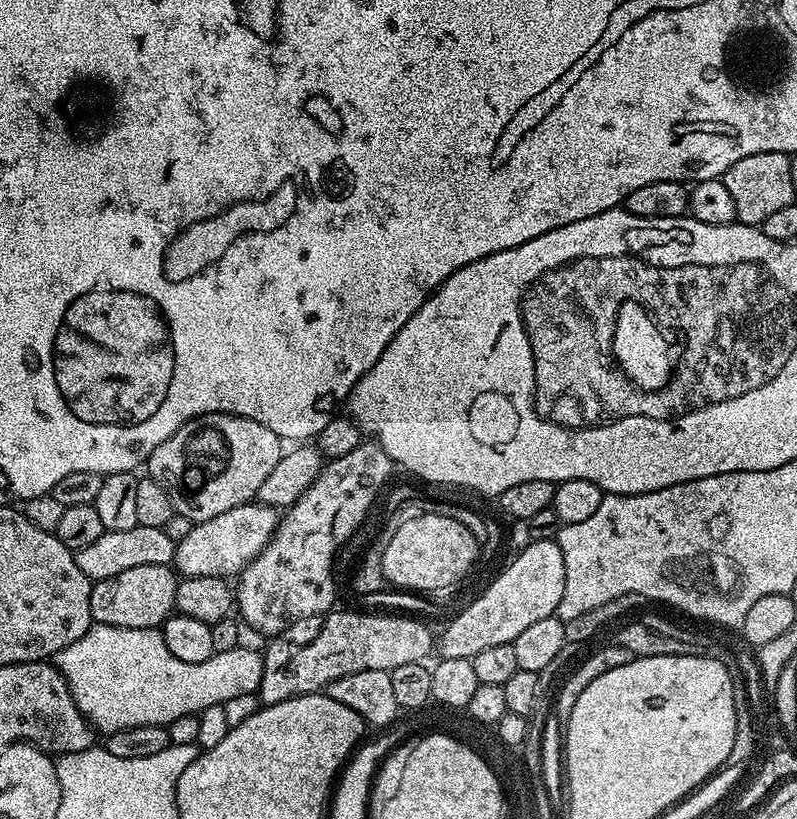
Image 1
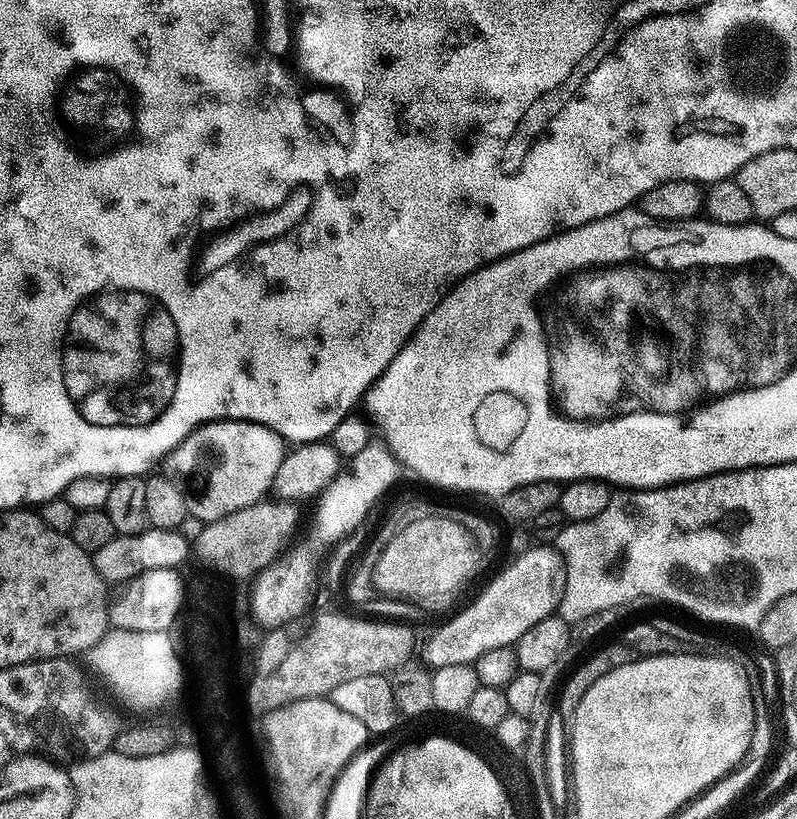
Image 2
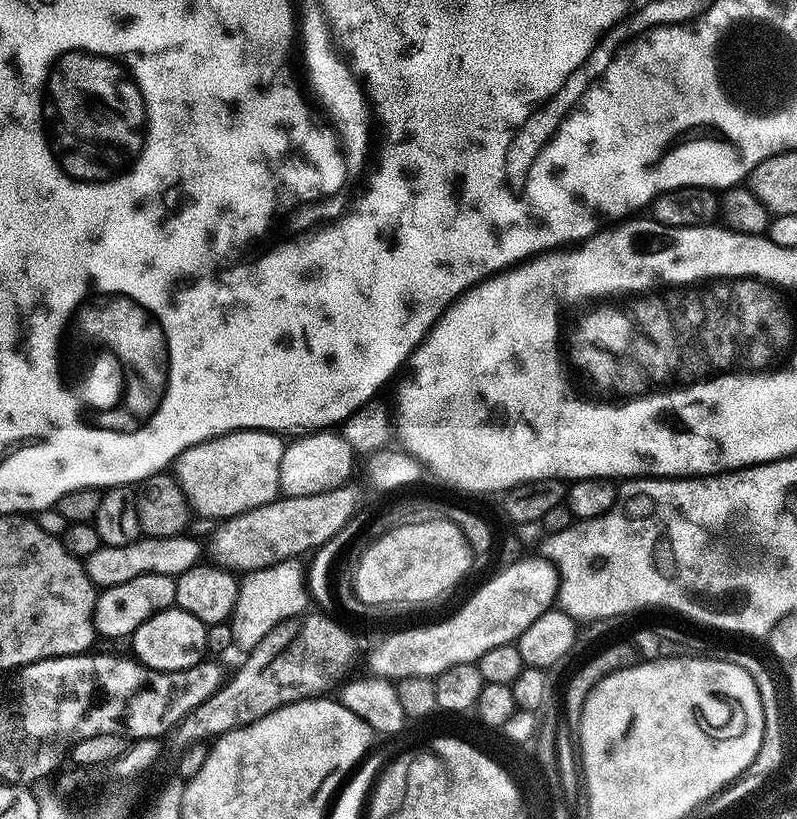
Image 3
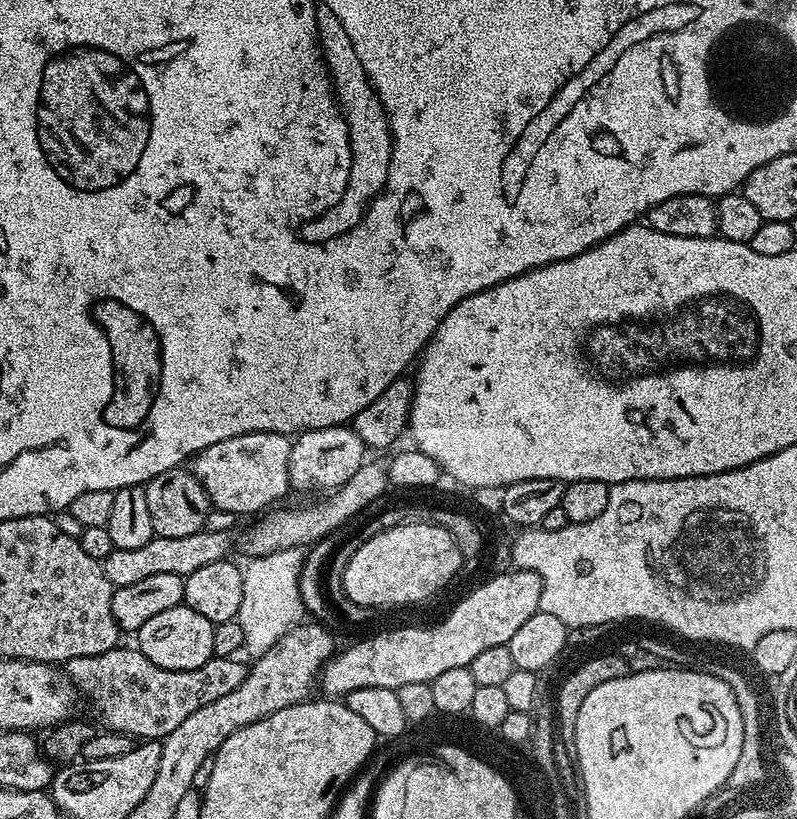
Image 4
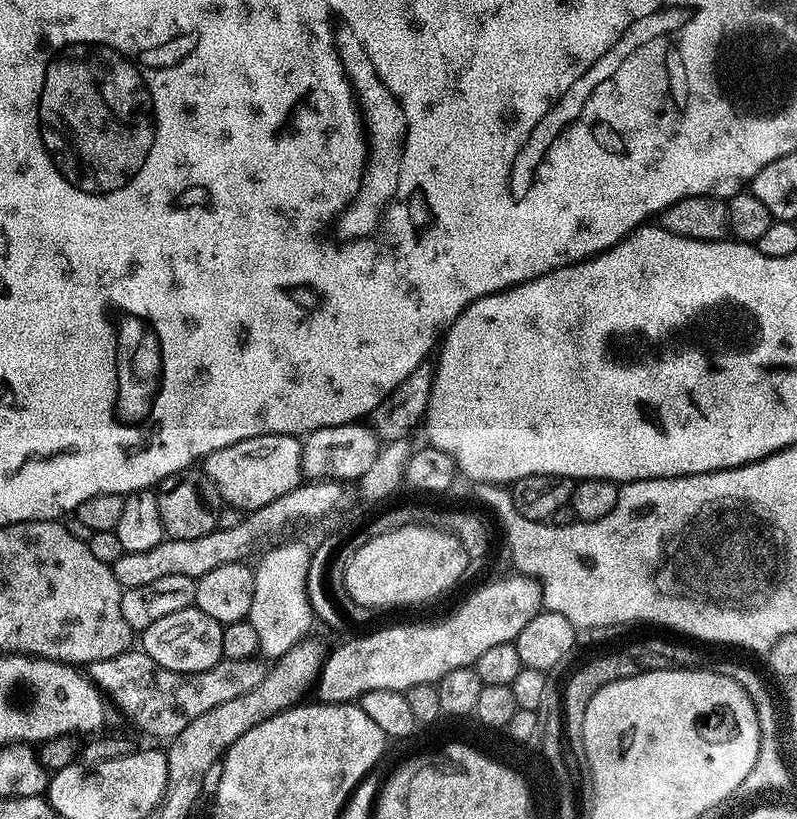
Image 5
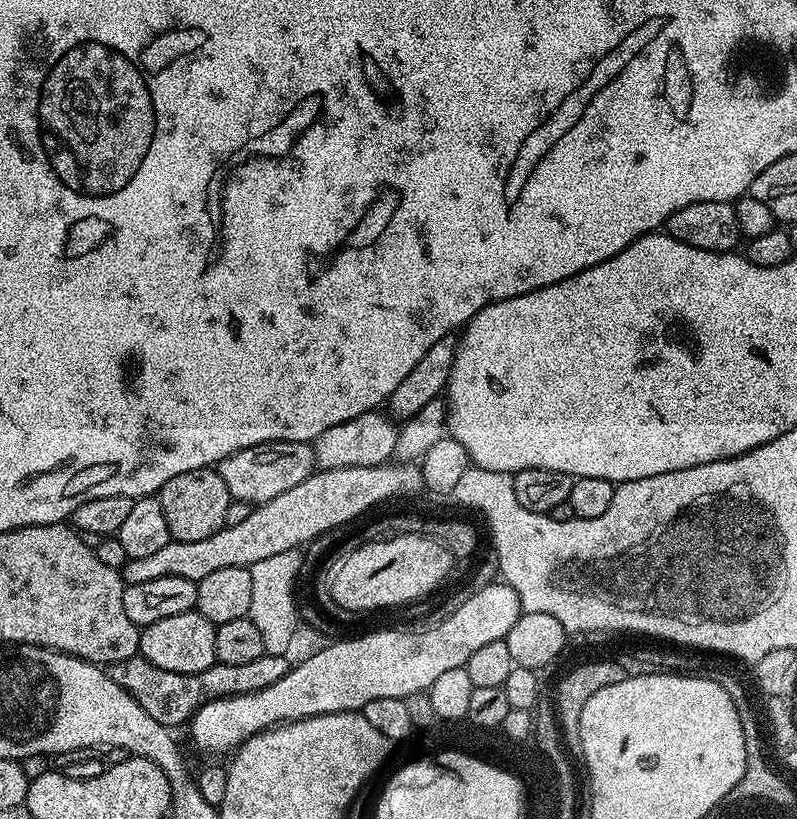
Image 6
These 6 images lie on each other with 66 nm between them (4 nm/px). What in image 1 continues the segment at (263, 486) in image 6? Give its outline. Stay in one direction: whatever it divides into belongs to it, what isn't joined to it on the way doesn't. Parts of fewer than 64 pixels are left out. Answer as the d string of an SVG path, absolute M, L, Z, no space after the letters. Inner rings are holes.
M208 412L205 416L196 416L193 420L188 420L182 425L170 438L166 438L166 442L162 442L149 454L146 461L147 475L151 479L156 480L168 492L168 497L172 499L172 511L178 515L185 515L186 518L199 522L206 518L215 518L218 514L226 514L226 510L234 510L234 506L242 506L243 504L256 500L258 486L262 486L262 482L266 482L266 477L272 473L274 466L278 466L282 455L281 437L274 434L274 430L266 430L266 426L262 426L258 422L254 422L250 418L242 418L241 416L231 416L225 412Z

